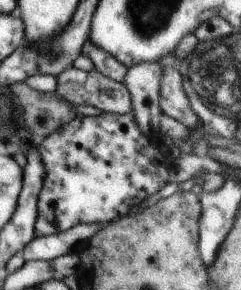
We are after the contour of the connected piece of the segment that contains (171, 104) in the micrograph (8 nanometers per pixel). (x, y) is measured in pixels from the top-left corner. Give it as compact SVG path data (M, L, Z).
M177 52L166 54L160 62L163 67L159 89L159 106L162 113L180 121L189 130L200 127L202 124L200 118L190 108L188 94L186 95L182 88Z

